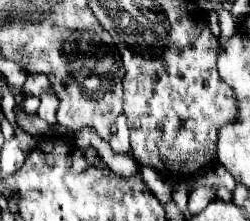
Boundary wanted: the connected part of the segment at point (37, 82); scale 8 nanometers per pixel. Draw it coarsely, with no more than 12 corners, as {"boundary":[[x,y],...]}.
{"boundary":[[28,74],[23,93],[39,97],[51,89],[43,74]]}

